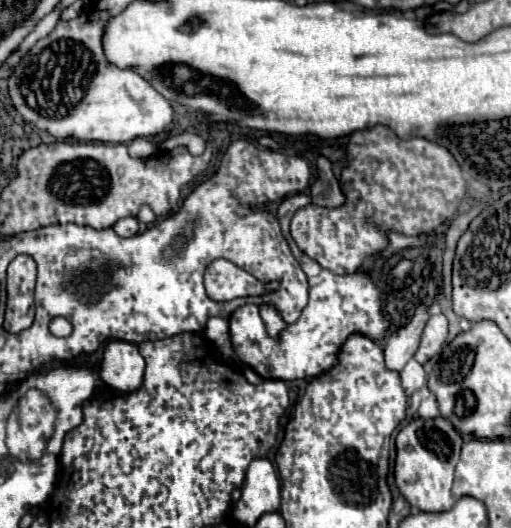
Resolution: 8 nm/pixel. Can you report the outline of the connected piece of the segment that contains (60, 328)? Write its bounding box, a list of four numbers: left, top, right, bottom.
[50,318,72,338]

